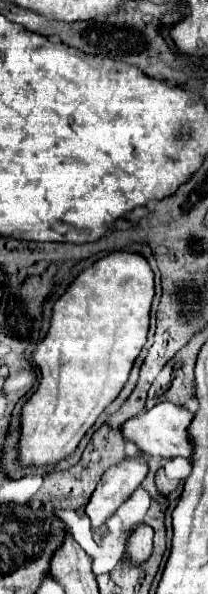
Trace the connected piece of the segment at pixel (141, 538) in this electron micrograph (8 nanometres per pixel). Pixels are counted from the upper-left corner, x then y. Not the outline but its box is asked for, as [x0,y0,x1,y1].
[125,525,153,563]

